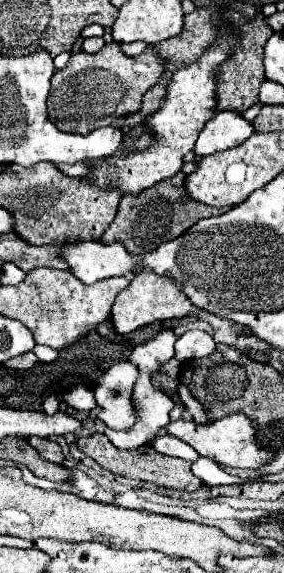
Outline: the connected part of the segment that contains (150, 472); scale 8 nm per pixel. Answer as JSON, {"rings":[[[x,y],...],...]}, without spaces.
{"rings":[[[92,433],[92,435],[82,435],[76,445],[88,455],[92,457],[100,467],[122,475],[122,477],[130,477],[130,479],[140,479],[140,481],[150,481],[156,483],[158,487],[172,487],[172,489],[186,489],[186,491],[196,491],[202,481],[192,475],[190,471],[190,463],[176,459],[176,457],[166,457],[162,453],[158,453],[152,445],[142,445],[140,449],[132,449],[132,451],[122,451],[114,445],[110,445],[110,441],[106,441],[106,437],[102,433]]]}

